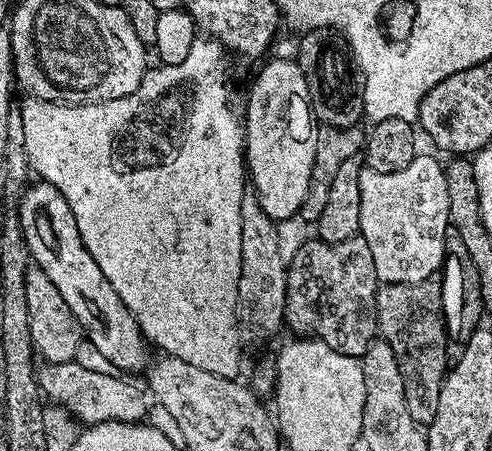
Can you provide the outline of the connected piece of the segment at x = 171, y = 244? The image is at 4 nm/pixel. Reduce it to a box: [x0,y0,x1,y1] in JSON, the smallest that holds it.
[20,38,248,377]

